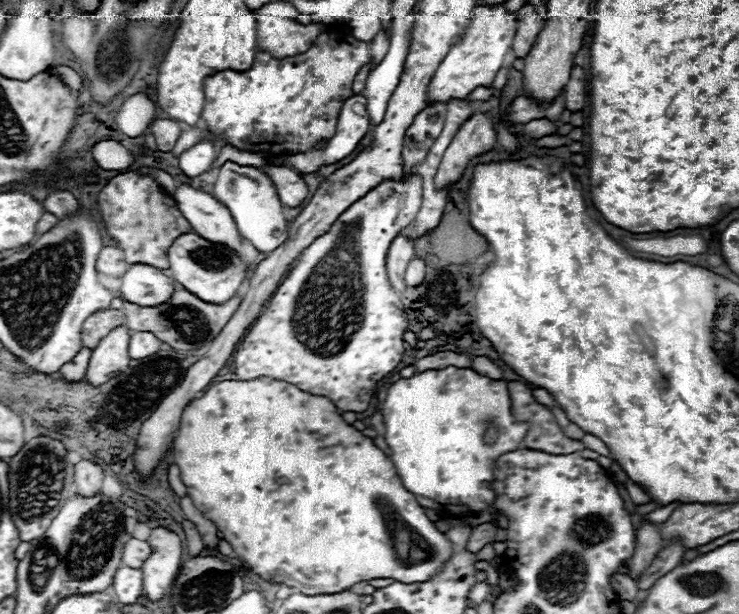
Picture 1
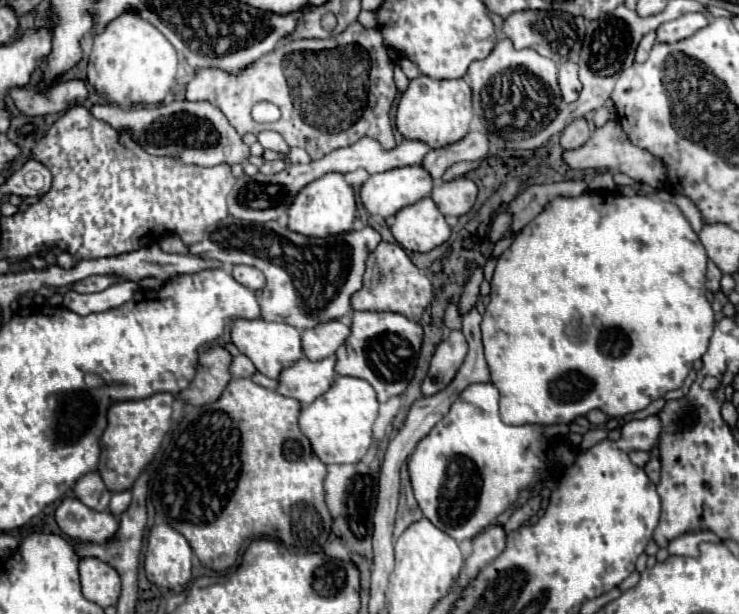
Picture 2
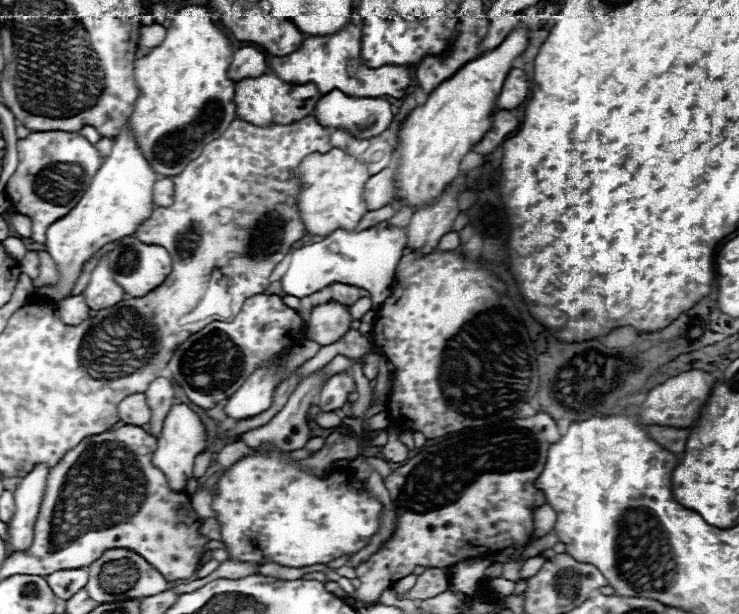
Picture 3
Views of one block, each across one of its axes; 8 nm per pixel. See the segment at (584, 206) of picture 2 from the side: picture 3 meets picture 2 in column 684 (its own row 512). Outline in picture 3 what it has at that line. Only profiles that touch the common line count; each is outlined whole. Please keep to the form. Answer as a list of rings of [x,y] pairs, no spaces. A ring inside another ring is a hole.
[[[260,446],[258,450],[272,450],[274,454],[270,456],[264,456],[264,454],[254,454],[254,456],[248,456],[248,458],[242,458],[240,462],[236,462],[234,466],[230,466],[226,470],[226,474],[220,478],[220,482],[216,484],[216,494],[214,494],[214,502],[212,502],[212,508],[214,512],[218,514],[216,520],[220,522],[222,526],[222,544],[226,546],[230,558],[236,558],[236,560],[242,560],[242,562],[256,562],[256,564],[268,564],[268,562],[276,562],[276,564],[282,564],[282,566],[290,566],[290,568],[302,568],[302,566],[312,566],[312,564],[326,564],[334,558],[340,558],[344,554],[352,554],[352,552],[358,552],[362,550],[366,544],[368,544],[368,538],[374,536],[374,532],[378,530],[378,512],[382,510],[382,504],[374,498],[368,498],[368,492],[366,492],[366,484],[362,480],[358,480],[354,474],[348,474],[348,472],[332,472],[330,476],[326,478],[316,478],[314,474],[310,474],[308,470],[300,470],[298,468],[298,462],[284,462],[280,458],[280,454],[284,454],[282,450],[274,448],[274,446]]]

